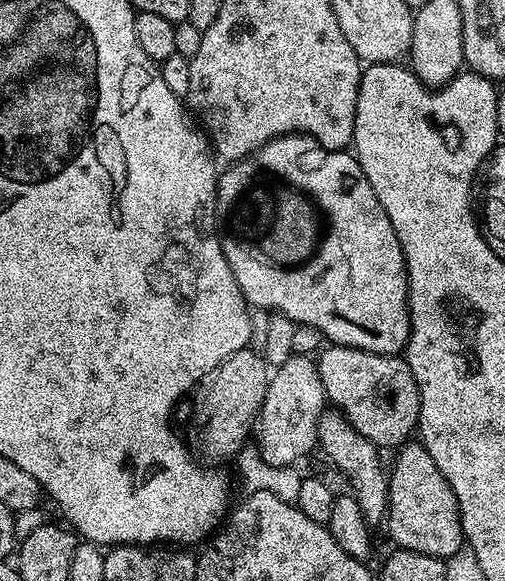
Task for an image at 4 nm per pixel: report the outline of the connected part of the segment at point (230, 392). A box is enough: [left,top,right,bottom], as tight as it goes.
[194,348,272,459]

